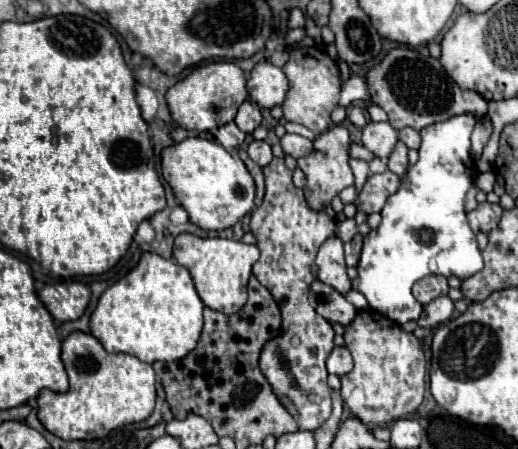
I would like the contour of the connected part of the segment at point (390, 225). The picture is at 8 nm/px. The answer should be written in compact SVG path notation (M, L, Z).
M461 114L445 122L431 124L421 130L421 148L419 148L419 160L411 164L401 178L399 190L389 196L387 204L381 210L381 224L379 228L371 230L365 236L363 252L359 260L359 276L353 282L355 290L359 290L369 306L383 316L391 318L397 324L405 324L409 320L417 320L423 312L423 306L413 298L411 286L429 274L441 274L441 276L457 276L459 280L465 280L473 274L477 274L483 268L481 250L477 248L475 234L469 228L463 202L467 190L473 186L475 176L475 160L471 156L471 130L477 124L477 118L471 114Z

